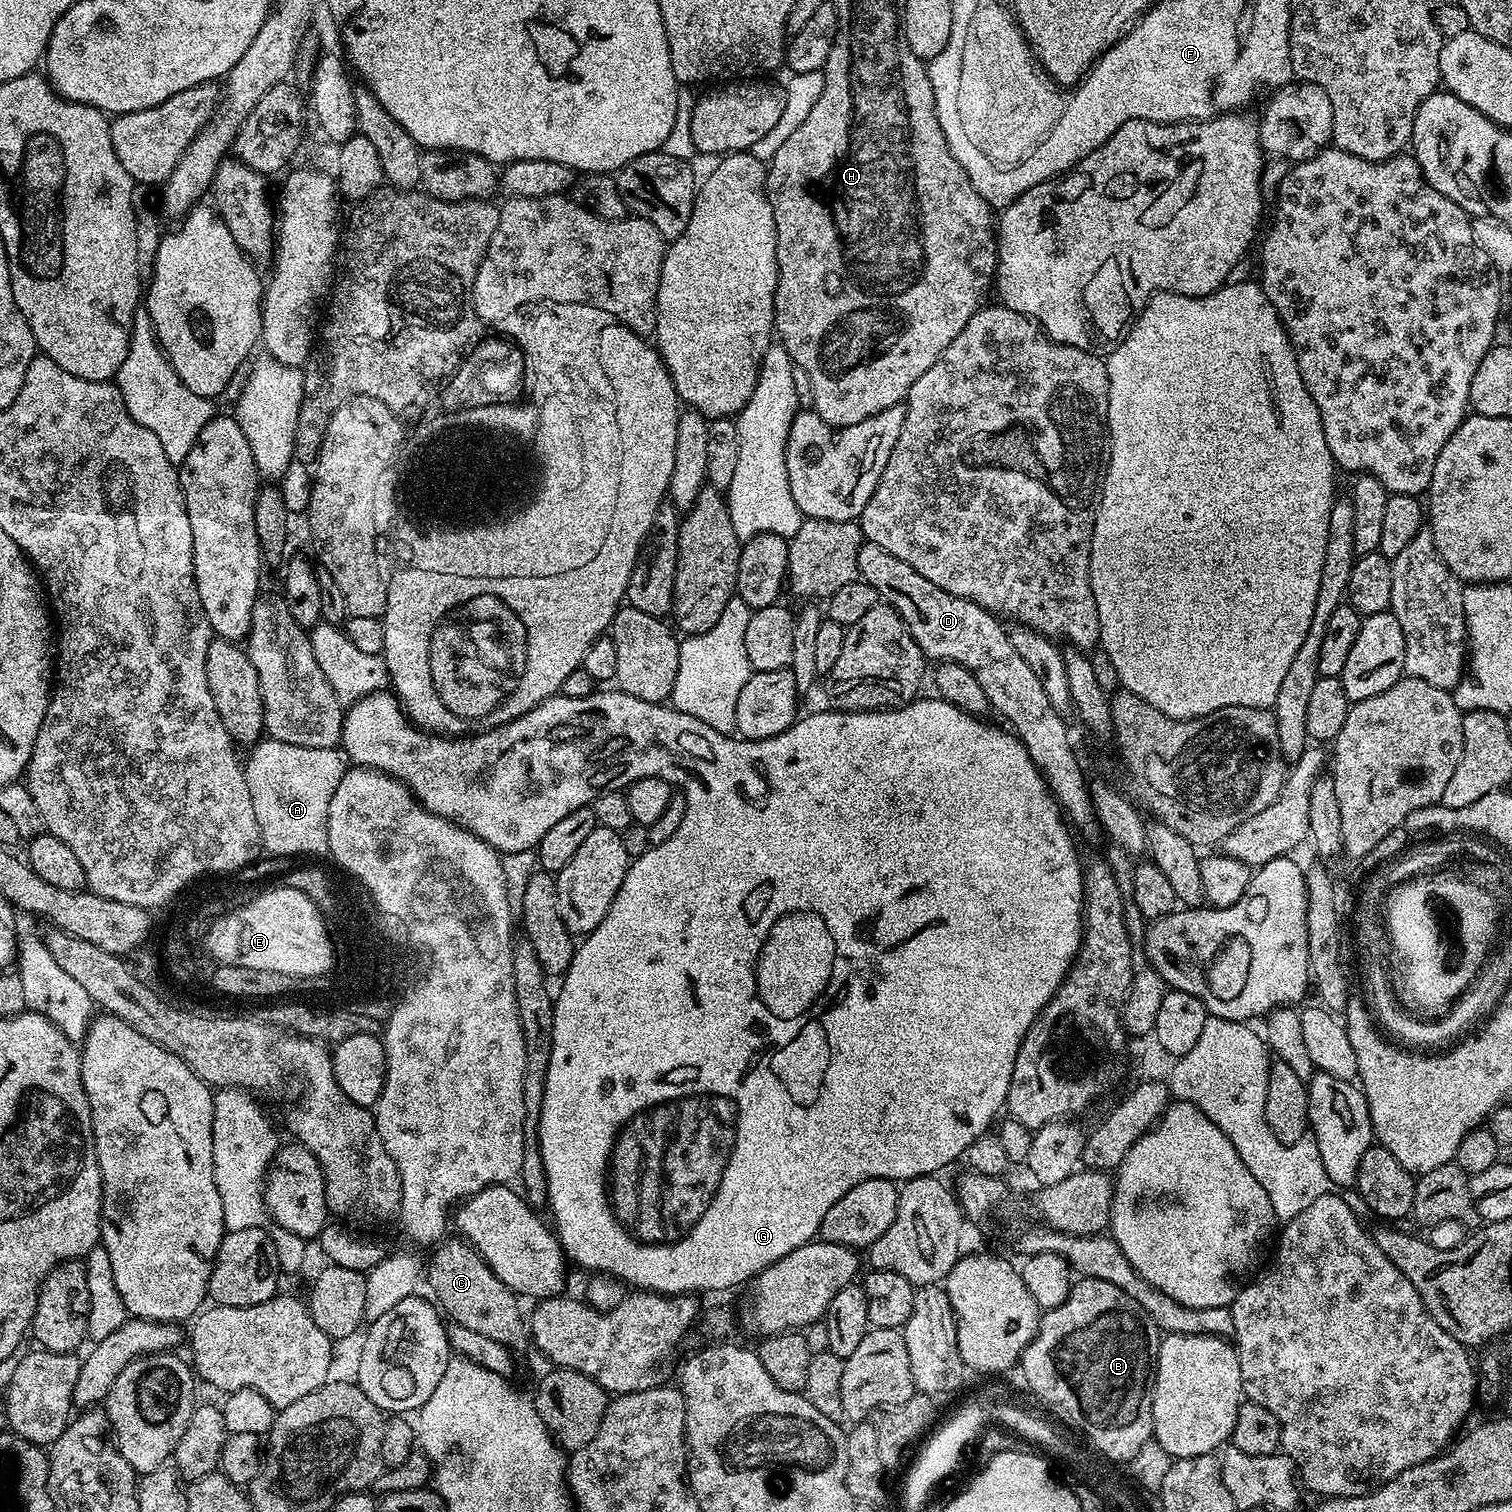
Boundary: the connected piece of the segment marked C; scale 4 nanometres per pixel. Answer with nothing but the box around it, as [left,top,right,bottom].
[426,1239,530,1350]

